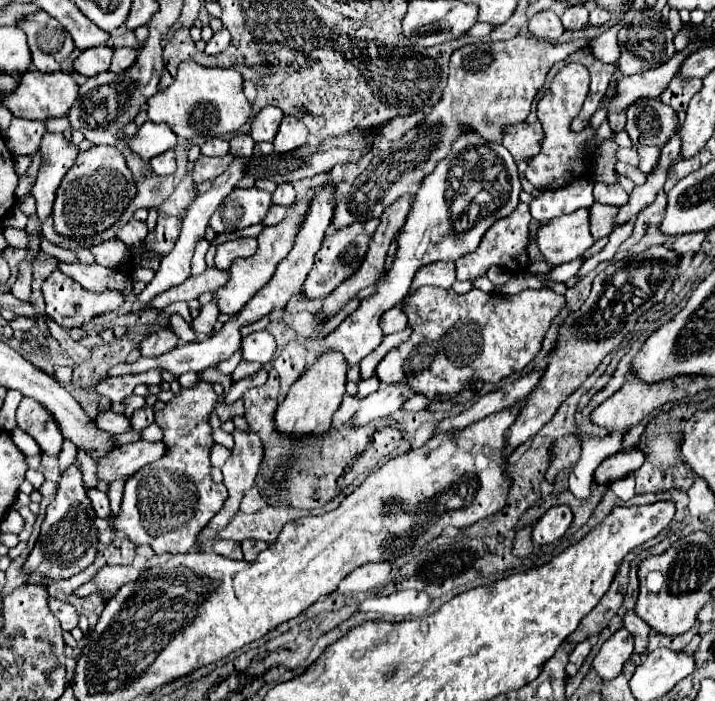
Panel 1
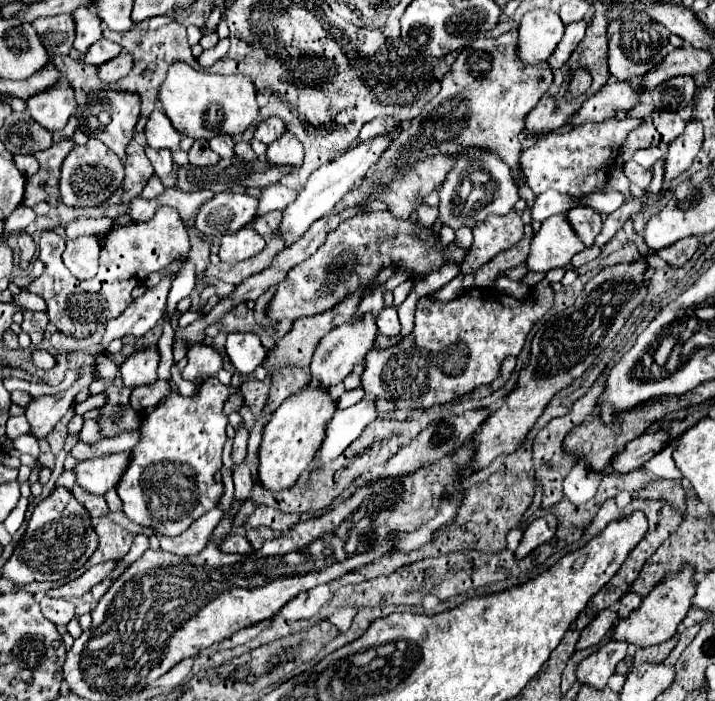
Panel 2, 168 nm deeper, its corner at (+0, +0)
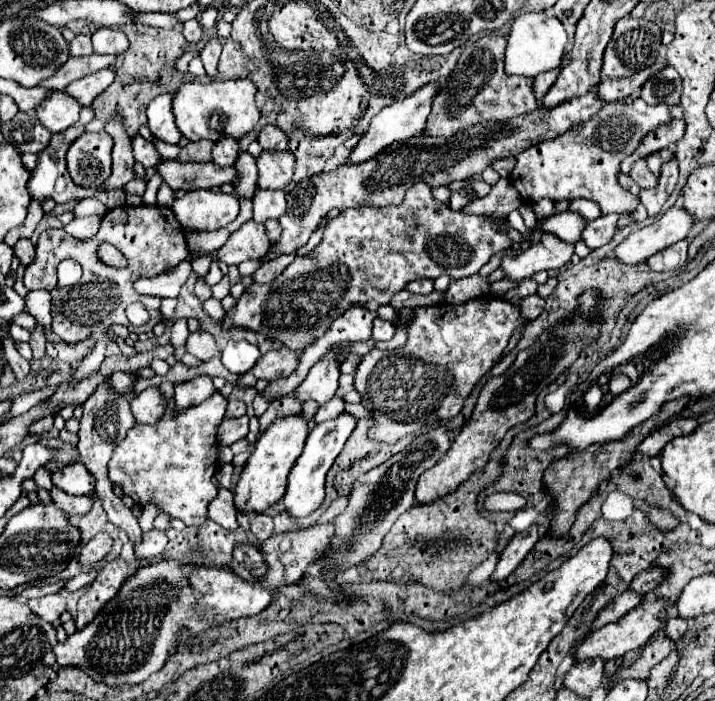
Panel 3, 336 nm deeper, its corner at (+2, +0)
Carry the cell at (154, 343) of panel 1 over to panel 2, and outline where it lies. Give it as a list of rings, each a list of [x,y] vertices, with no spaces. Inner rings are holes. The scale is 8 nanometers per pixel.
[[[150,347],[144,351],[138,351],[134,355],[130,355],[122,365],[120,365],[120,377],[124,387],[138,387],[138,385],[150,385],[154,383],[156,377],[156,369],[158,369],[158,349]]]

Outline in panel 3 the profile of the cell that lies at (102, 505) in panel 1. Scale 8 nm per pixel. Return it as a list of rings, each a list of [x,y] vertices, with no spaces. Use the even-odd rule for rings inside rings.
[[[52,487],[50,493],[52,493],[54,503],[60,509],[64,509],[68,515],[86,515],[94,505],[92,497],[74,497],[74,495],[68,495],[68,493],[64,493],[62,489],[56,489],[56,487]]]

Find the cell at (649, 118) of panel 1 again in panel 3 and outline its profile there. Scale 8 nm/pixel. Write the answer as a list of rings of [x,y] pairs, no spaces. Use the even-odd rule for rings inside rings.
[[[672,119],[672,123],[660,125],[660,129],[654,129],[652,133],[648,133],[648,137],[644,137],[644,141],[636,147],[636,151],[622,161],[622,173],[628,173],[636,159],[642,159],[654,151],[660,151],[664,147],[678,143],[684,135],[684,129],[686,129],[686,125],[682,119]]]

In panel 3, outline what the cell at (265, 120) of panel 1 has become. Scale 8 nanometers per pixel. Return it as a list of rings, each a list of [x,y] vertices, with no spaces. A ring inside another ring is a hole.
[[[266,125],[262,127],[260,135],[258,135],[258,143],[262,145],[262,149],[286,149],[288,147],[288,135],[278,129],[276,125]]]

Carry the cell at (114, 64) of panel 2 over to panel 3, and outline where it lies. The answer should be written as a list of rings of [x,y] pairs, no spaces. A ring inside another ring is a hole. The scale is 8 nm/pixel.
[[[100,69],[88,77],[74,81],[72,85],[66,87],[66,91],[80,103],[80,107],[90,107],[94,97],[102,93],[108,85],[112,85],[114,77],[116,77],[116,69]]]

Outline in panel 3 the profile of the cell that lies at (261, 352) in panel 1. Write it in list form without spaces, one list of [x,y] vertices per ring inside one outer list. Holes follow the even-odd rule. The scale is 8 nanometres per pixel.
[[[230,339],[222,351],[224,367],[236,375],[244,375],[246,371],[250,371],[252,365],[258,361],[258,357],[260,357],[258,347],[248,343],[246,339],[240,339],[240,341]]]

